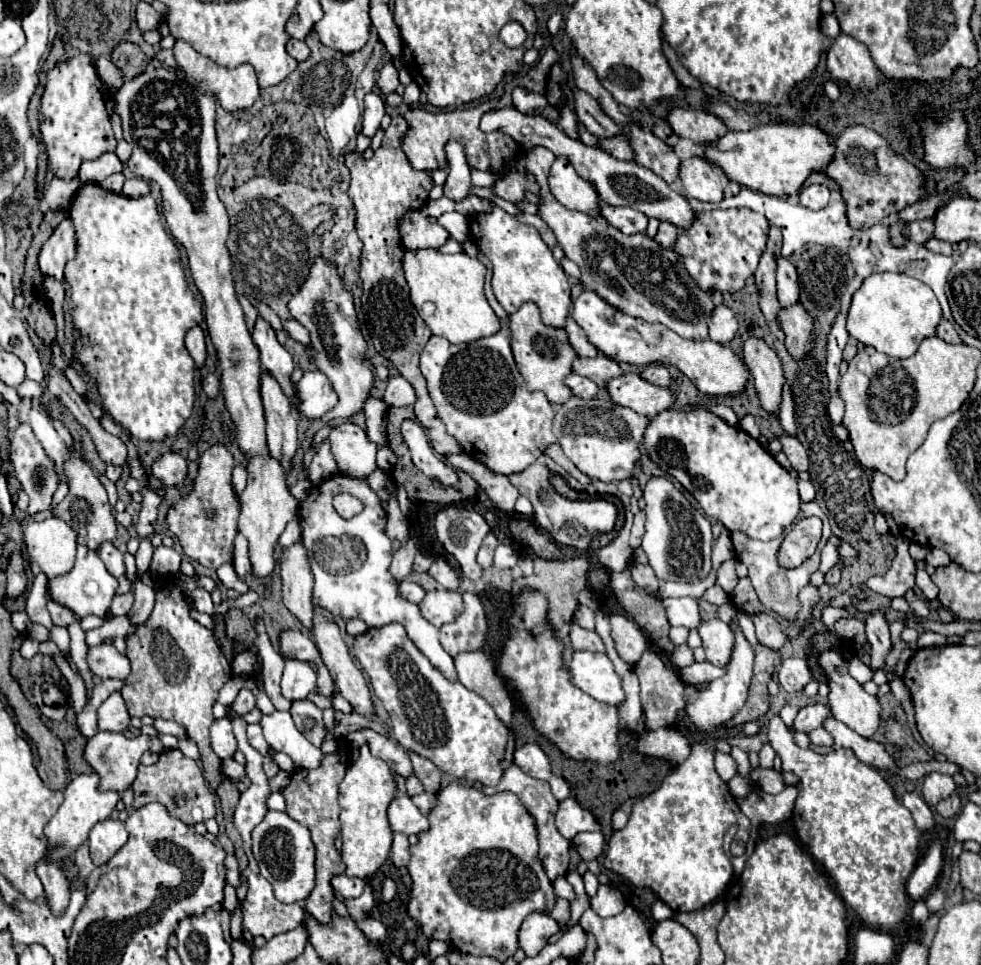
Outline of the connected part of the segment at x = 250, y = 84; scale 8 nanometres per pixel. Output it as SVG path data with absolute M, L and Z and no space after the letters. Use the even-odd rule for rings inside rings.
M177 40L175 42L175 58L177 58L177 64L181 66L181 70L195 78L195 82L205 90L205 92L213 92L215 96L219 96L221 100L221 106L229 112L235 112L235 110L245 110L249 106L253 106L253 102L259 98L259 84L257 84L257 74L253 70L251 64L241 64L239 68L223 68L215 62L211 62L207 56L199 54L193 50L191 44L183 42L183 40Z

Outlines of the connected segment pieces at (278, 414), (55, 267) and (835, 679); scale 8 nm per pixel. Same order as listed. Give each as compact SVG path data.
M263 372L261 376L261 398L267 420L267 444L271 456L277 458L285 472L293 468L293 460L299 448L297 442L297 414L289 398L281 392L279 384Z
M65 216L51 238L43 244L39 254L39 266L43 274L63 280L63 270L69 258L75 256L75 226L71 216Z
M837 650L823 652L821 658L819 658L819 664L823 666L823 670L825 670L827 678L829 678L829 688L831 688L831 692L829 692L829 706L831 706L833 716L839 722L847 724L851 730L855 730L859 736L871 738L881 728L881 704L879 704L879 700L875 696L867 694L863 690L863 686L849 676L849 672L847 672L849 662Z

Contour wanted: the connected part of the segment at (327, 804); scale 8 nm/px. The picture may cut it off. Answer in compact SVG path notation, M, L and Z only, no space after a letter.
M333 752L333 754L325 754L323 762L315 768L315 770L303 770L297 768L291 774L291 782L289 786L283 790L285 802L287 802L287 814L297 820L303 822L309 830L311 830L311 838L315 842L317 848L317 884L315 890L311 892L311 896L307 898L305 904L305 912L311 914L313 918L317 918L319 922L327 924L331 922L331 912L333 912L333 888L331 888L331 878L345 874L345 866L339 858L339 852L335 848L335 838L339 834L339 804L337 804L337 788L347 772L347 764L343 760L345 756L341 752Z

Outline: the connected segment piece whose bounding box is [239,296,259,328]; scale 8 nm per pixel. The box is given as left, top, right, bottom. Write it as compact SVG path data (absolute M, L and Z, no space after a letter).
M239 298L239 304L241 304L241 308L243 308L243 312L245 312L245 322L247 322L247 326L251 328L251 326L255 326L255 318L259 318L259 310L247 300L247 298Z

